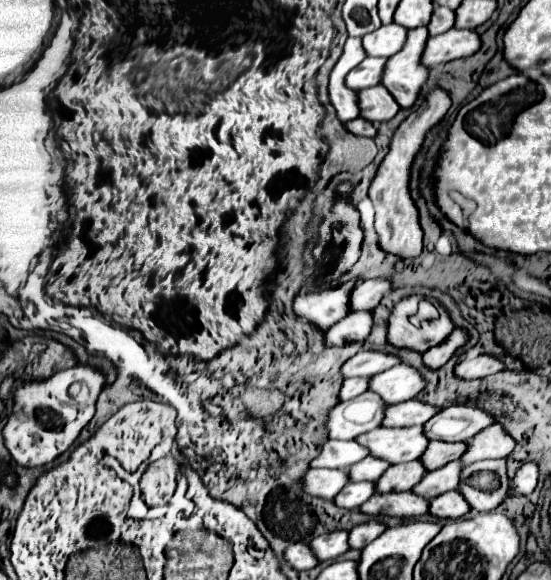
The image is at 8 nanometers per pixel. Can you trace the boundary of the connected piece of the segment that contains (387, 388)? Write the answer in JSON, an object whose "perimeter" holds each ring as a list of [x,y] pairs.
{"perimeter":[[[398,364],[370,378],[368,392],[378,394],[386,404],[412,400],[424,388],[424,378],[408,364]]]}

